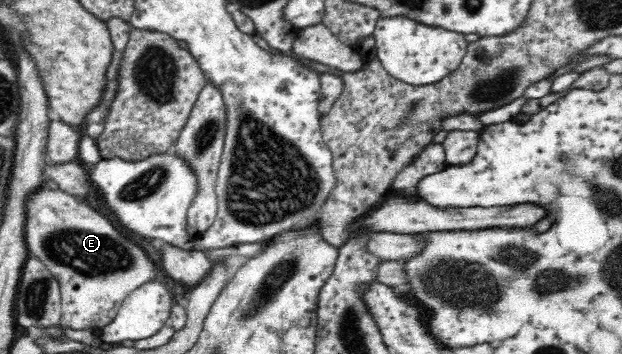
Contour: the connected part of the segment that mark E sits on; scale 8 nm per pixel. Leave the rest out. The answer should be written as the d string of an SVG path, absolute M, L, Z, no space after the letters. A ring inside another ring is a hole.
M43 184L24 198L23 238L29 256L44 264L47 272L55 278L60 288L61 318L63 329L89 330L95 333L103 330L115 319L125 297L144 282L163 277L154 257L131 239L117 231L105 215L91 208L75 195Z

